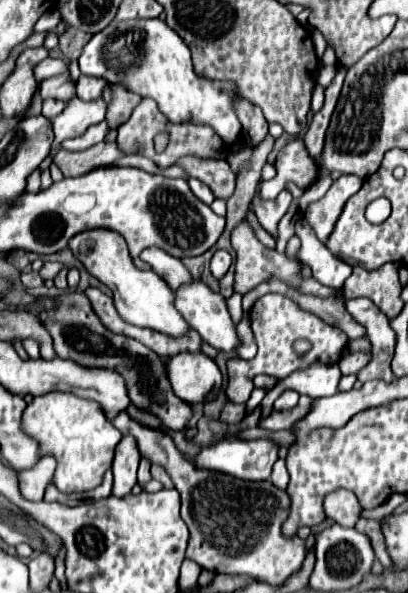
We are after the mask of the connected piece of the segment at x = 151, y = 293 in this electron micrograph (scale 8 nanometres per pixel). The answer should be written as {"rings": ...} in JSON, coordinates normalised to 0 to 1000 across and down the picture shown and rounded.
{"rings":[[[262,384],[194,391],[169,405],[169,422],[213,452],[218,462],[243,469],[277,492],[282,523],[306,543],[346,553],[370,553],[414,567],[449,567],[463,556],[434,519],[424,519],[424,489],[375,455],[341,455],[326,445],[306,401],[292,391]]]}

